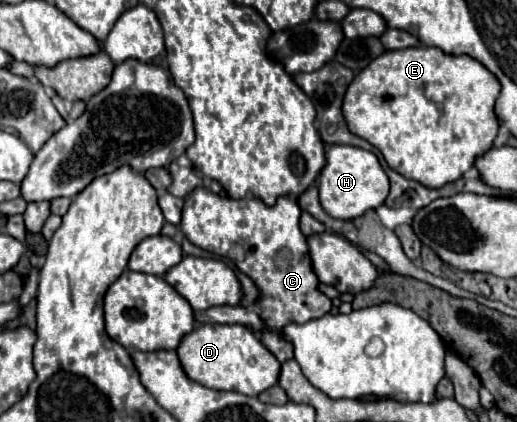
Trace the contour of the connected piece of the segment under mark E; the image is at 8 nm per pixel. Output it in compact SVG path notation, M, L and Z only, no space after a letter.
M429 46L387 50L357 74L351 88L347 88L343 116L347 116L351 132L379 148L389 168L425 188L441 188L459 180L469 168L473 168L477 156L483 156L493 148L493 140L499 132L499 118L495 114L499 90L499 80L481 62L467 54L453 56Z

